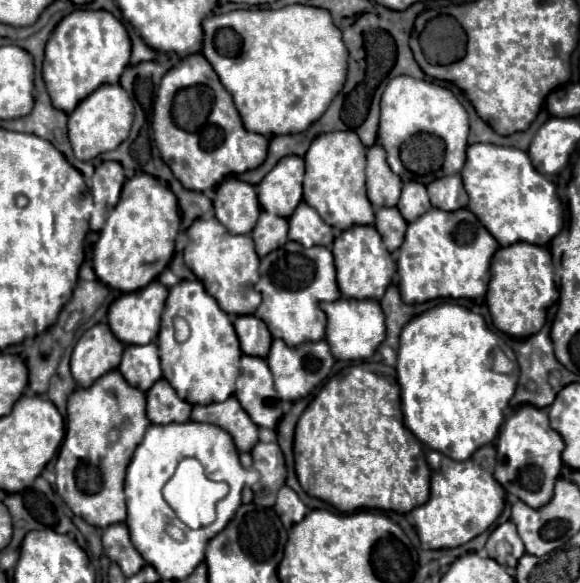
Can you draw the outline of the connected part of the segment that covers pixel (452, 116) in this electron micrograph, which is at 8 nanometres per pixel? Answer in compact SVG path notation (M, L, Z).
M397 76L387 84L387 88L381 96L381 124L379 124L377 142L385 148L387 164L391 166L393 172L397 172L401 176L401 180L413 180L415 178L413 172L409 172L399 158L401 144L419 132L433 134L433 136L443 140L445 158L441 164L441 176L459 174L463 164L465 164L467 134L469 134L469 118L467 118L465 108L451 94L451 90L447 90L435 82L417 80L411 76Z

